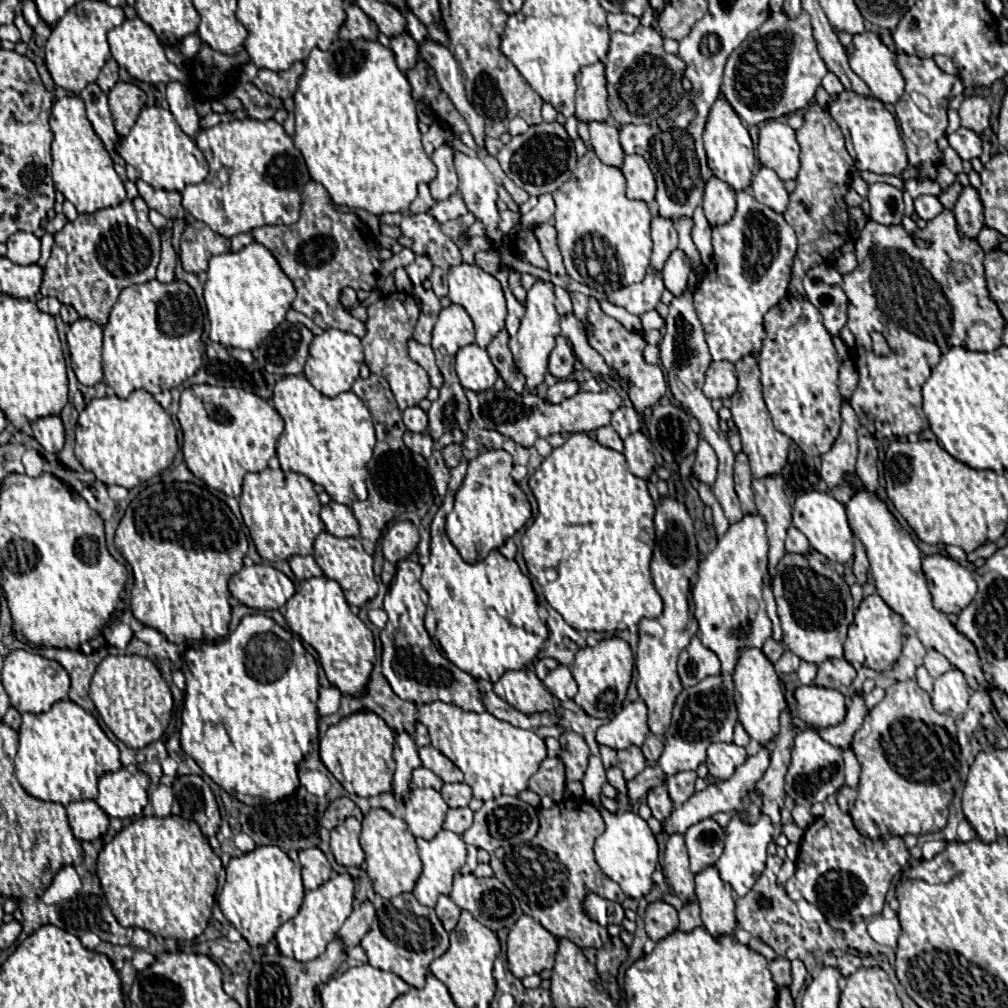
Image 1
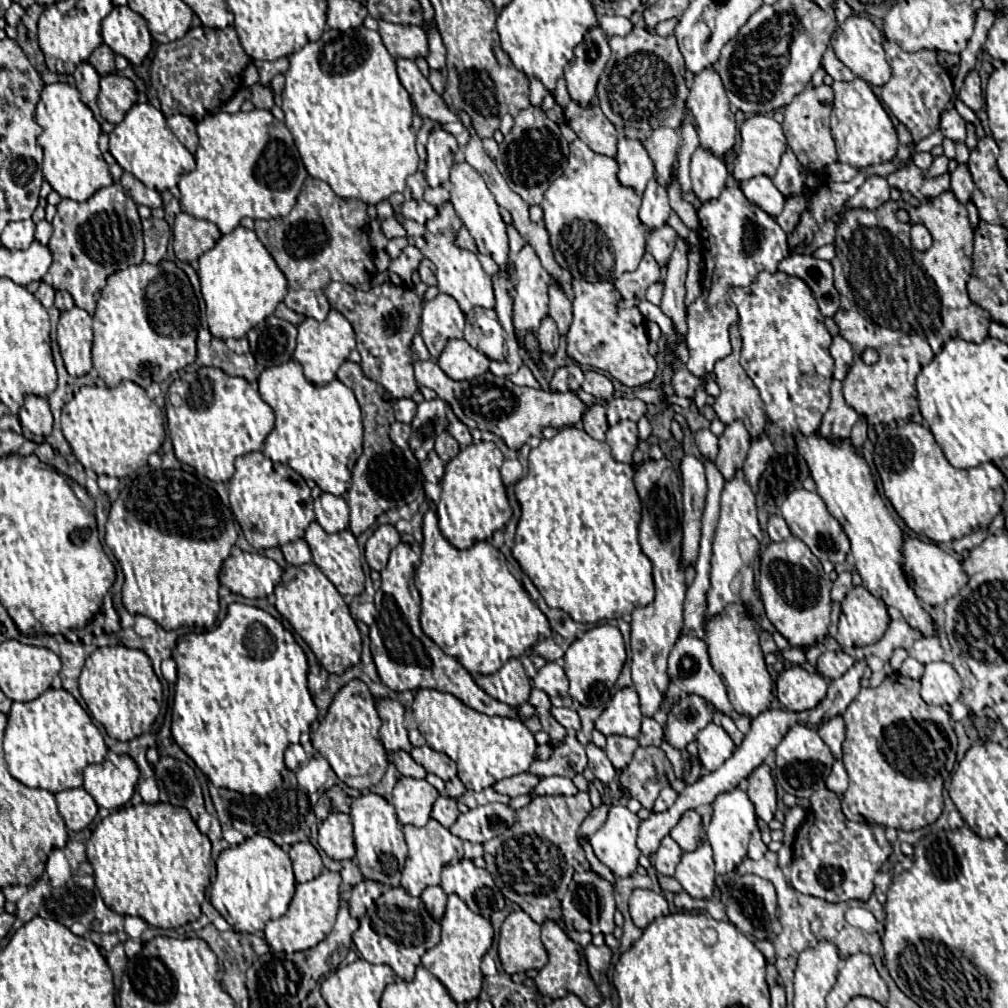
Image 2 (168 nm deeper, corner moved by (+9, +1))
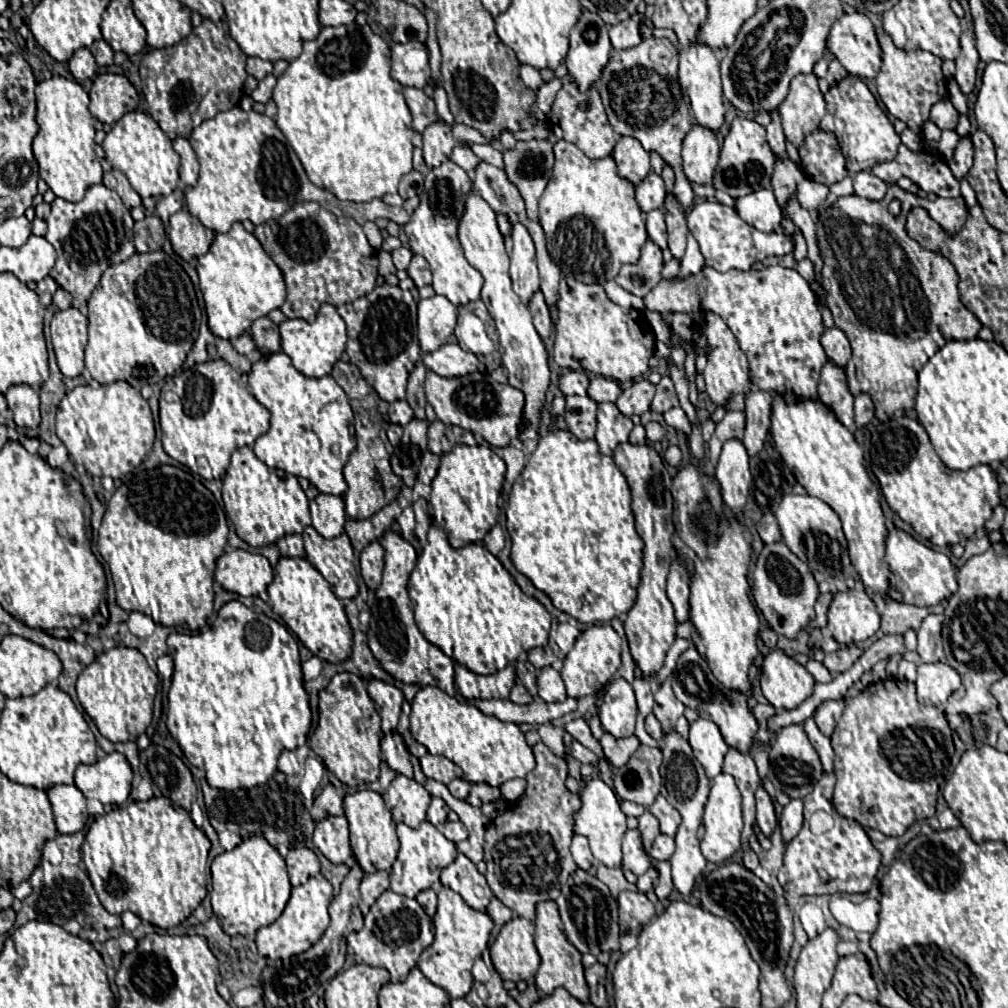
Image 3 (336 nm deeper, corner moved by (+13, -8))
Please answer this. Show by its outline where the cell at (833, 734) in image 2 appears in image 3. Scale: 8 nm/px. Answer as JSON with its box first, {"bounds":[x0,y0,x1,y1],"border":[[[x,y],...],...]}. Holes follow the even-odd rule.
{"bounds":[813,700,845,736],"border":[[[827,700],[827,702],[821,702],[819,708],[815,710],[813,720],[819,724],[819,730],[825,736],[831,736],[835,724],[839,722],[839,718],[843,714],[843,708],[845,708],[843,700]]]}

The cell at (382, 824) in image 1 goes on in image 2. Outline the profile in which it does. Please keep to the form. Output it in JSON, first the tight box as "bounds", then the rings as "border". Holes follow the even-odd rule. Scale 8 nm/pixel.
{"bounds":[351,793,407,887],"border":[[[367,793],[353,799],[351,819],[355,829],[353,837],[355,837],[355,849],[357,849],[357,865],[363,877],[381,883],[383,887],[399,887],[401,871],[407,859],[407,845],[405,845],[395,809],[381,795]]]}

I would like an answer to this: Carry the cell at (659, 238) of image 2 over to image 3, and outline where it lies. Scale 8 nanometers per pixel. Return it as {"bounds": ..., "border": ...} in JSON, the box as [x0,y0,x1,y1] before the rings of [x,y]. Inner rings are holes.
{"bounds":[647,208,667,248],"border":[[[661,208],[647,212],[647,234],[659,248],[667,248],[667,228],[665,228],[665,214]]]}

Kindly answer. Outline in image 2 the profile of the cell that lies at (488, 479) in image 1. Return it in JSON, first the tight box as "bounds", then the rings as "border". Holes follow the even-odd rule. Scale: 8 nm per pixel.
{"bounds":[437,441,513,549],"border":[[[481,441],[479,445],[469,445],[445,467],[441,479],[442,492],[437,503],[438,525],[449,543],[457,549],[469,549],[479,541],[491,541],[493,533],[505,529],[507,521],[513,517],[505,485],[501,481],[499,469],[503,465],[503,453],[495,443]]]}

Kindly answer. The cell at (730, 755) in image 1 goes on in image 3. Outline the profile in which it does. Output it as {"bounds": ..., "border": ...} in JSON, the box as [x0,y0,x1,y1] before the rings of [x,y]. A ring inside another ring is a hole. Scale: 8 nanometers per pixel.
{"bounds":[687,718,729,778],"border":[[[697,718],[689,726],[689,738],[687,740],[695,752],[695,758],[703,764],[707,778],[715,778],[721,772],[723,758],[729,750],[717,724],[711,720],[705,720],[705,718]]]}

